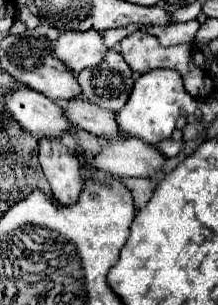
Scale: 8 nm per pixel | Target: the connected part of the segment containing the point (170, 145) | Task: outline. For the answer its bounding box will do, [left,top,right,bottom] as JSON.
[155,139,185,157]

